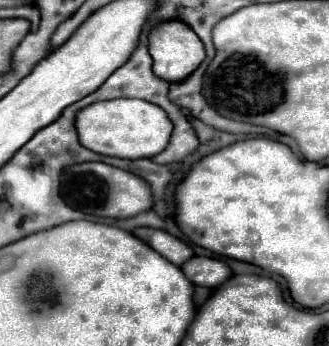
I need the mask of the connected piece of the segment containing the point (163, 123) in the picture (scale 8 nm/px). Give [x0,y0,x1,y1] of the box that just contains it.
[75,98,173,160]

